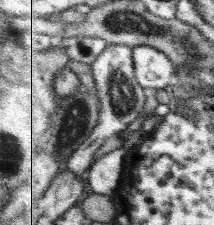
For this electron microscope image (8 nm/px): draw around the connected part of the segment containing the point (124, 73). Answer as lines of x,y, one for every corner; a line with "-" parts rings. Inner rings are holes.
109,44
90,67
96,81
97,95
100,99
100,117
98,125
67,161
68,169
77,178
84,177
87,170
89,172
95,162
93,156
101,148
101,145
105,144
108,138
121,134
128,126
131,126
131,123
139,118
141,110
147,104
148,90
143,88
136,79
133,47
126,44

